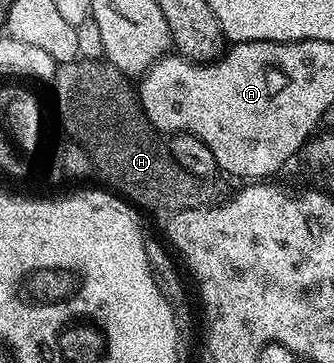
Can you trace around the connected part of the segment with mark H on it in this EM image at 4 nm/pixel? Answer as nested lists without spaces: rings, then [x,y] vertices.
[[[77,58],[60,66],[62,70],[56,87],[59,88],[60,103],[68,128],[72,128],[72,133],[84,140],[86,150],[94,158],[97,170],[104,172],[100,180],[111,191],[123,196],[129,204],[145,213],[148,211],[171,214],[182,210],[207,208],[215,201],[212,199],[216,196],[216,188],[210,184],[212,182],[185,170],[172,156],[169,145],[160,141],[163,140],[161,133],[157,132],[156,127],[146,118],[139,95],[133,91],[133,81],[122,70],[108,63],[107,59]]]

